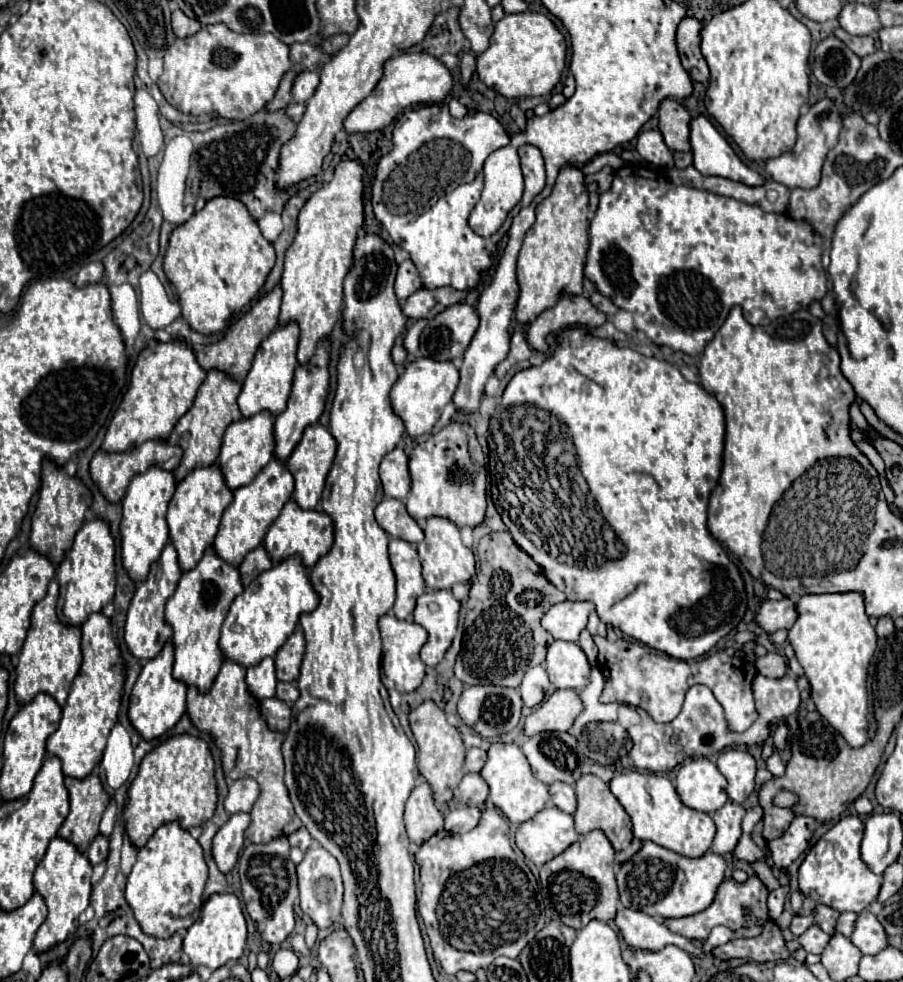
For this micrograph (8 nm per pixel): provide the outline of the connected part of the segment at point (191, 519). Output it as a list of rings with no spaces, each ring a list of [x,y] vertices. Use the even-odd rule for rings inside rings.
[[[217,462],[211,466],[193,468],[177,484],[177,490],[169,502],[167,524],[169,524],[169,536],[177,548],[179,564],[183,570],[191,570],[201,560],[205,548],[213,544],[213,538],[221,522],[221,514],[229,506],[229,502],[233,502],[233,490],[225,484],[223,472]]]

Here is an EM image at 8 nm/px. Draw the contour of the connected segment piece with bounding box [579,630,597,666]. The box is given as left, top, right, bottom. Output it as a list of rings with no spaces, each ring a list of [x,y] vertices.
[[[587,630],[581,632],[579,646],[581,646],[581,650],[587,654],[591,666],[595,666],[595,664],[597,664],[597,646],[595,646],[595,642],[593,642],[593,638],[591,638],[591,634],[589,634]]]

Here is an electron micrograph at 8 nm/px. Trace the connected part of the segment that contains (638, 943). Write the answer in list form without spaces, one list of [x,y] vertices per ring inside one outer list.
[[[629,908],[617,910],[615,924],[617,924],[625,944],[631,948],[661,950],[667,944],[675,944],[675,946],[683,948],[685,952],[691,952],[697,956],[703,954],[695,942],[671,932],[665,924],[647,916],[645,912],[637,912],[637,910],[629,910]]]

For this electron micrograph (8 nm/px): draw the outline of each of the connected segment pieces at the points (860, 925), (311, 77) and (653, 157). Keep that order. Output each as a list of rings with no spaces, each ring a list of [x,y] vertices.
[[[871,912],[859,914],[859,918],[855,920],[855,930],[851,934],[851,942],[863,954],[877,954],[887,948],[887,936],[883,932],[883,926]]]
[[[317,70],[301,72],[293,84],[293,100],[295,102],[307,102],[313,96],[317,86],[319,86],[319,72]]]
[[[645,130],[637,136],[637,152],[655,166],[667,166],[673,168],[673,154],[665,146],[663,136],[659,130]]]

